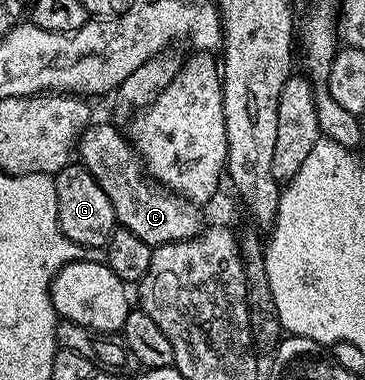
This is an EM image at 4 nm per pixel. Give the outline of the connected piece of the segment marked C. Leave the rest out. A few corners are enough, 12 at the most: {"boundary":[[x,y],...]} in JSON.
{"boundary":[[109,123],[77,158],[116,223],[152,248],[204,229],[200,207],[158,185]]}

